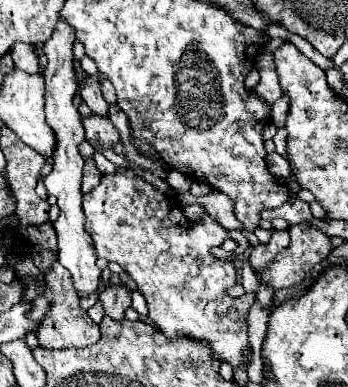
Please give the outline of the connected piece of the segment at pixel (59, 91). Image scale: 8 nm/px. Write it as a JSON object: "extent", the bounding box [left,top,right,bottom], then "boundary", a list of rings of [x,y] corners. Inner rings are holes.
{"extent":[43,19,101,299],"boundary":[[[59,19],[53,37],[45,43],[43,51],[47,53],[47,67],[43,71],[45,75],[45,117],[49,127],[53,127],[55,139],[57,139],[57,151],[53,151],[53,171],[43,179],[47,193],[57,197],[57,205],[61,209],[59,219],[53,223],[57,231],[57,247],[59,247],[59,263],[69,269],[73,277],[73,287],[77,289],[77,295],[83,299],[99,287],[101,269],[95,265],[95,247],[91,245],[89,233],[85,231],[85,215],[81,209],[81,175],[83,175],[83,157],[79,155],[77,147],[81,141],[85,141],[85,129],[81,125],[81,115],[77,107],[73,105],[73,95],[77,93],[77,81],[73,79],[73,41],[75,33],[73,29]]]}

